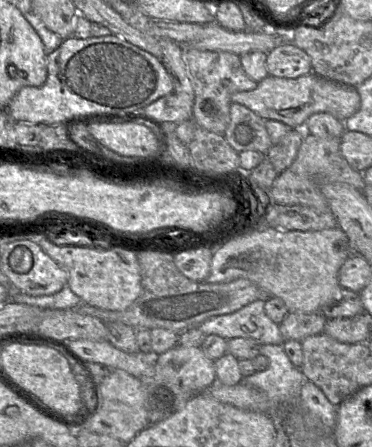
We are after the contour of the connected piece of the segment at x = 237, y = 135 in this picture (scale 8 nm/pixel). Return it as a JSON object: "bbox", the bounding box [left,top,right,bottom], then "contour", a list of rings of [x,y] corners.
{"bbox":[223,103,272,154],"contour":[[[238,103],[230,105],[230,120],[223,135],[238,153],[252,150],[267,154],[272,146],[265,120]]]}

